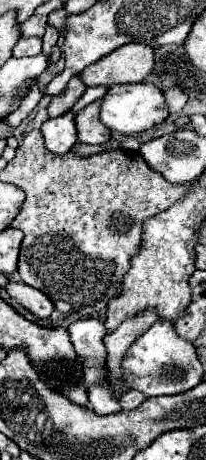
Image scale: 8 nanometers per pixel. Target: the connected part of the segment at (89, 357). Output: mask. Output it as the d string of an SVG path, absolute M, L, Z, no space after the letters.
M81 319L77 323L73 323L69 327L69 337L71 337L71 343L77 351L77 355L83 359L83 381L87 385L87 391L89 391L89 405L91 409L97 413L97 415L111 415L111 413L119 413L121 411L121 405L119 405L119 399L113 395L113 389L111 385L107 383L107 371L105 371L105 361L107 361L107 349L103 345L103 335L105 335L105 327L103 327L103 321L99 319Z

